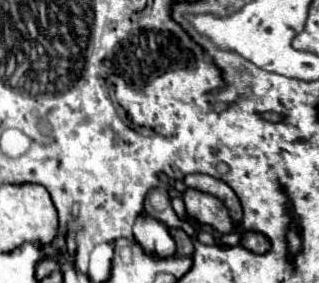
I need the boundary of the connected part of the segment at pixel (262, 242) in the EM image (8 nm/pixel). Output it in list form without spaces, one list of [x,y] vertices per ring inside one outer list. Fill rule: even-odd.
[[[244,233],[242,235],[242,245],[248,247],[250,251],[254,251],[254,253],[266,253],[268,247],[270,247],[268,239],[264,235],[258,235],[258,233]]]

